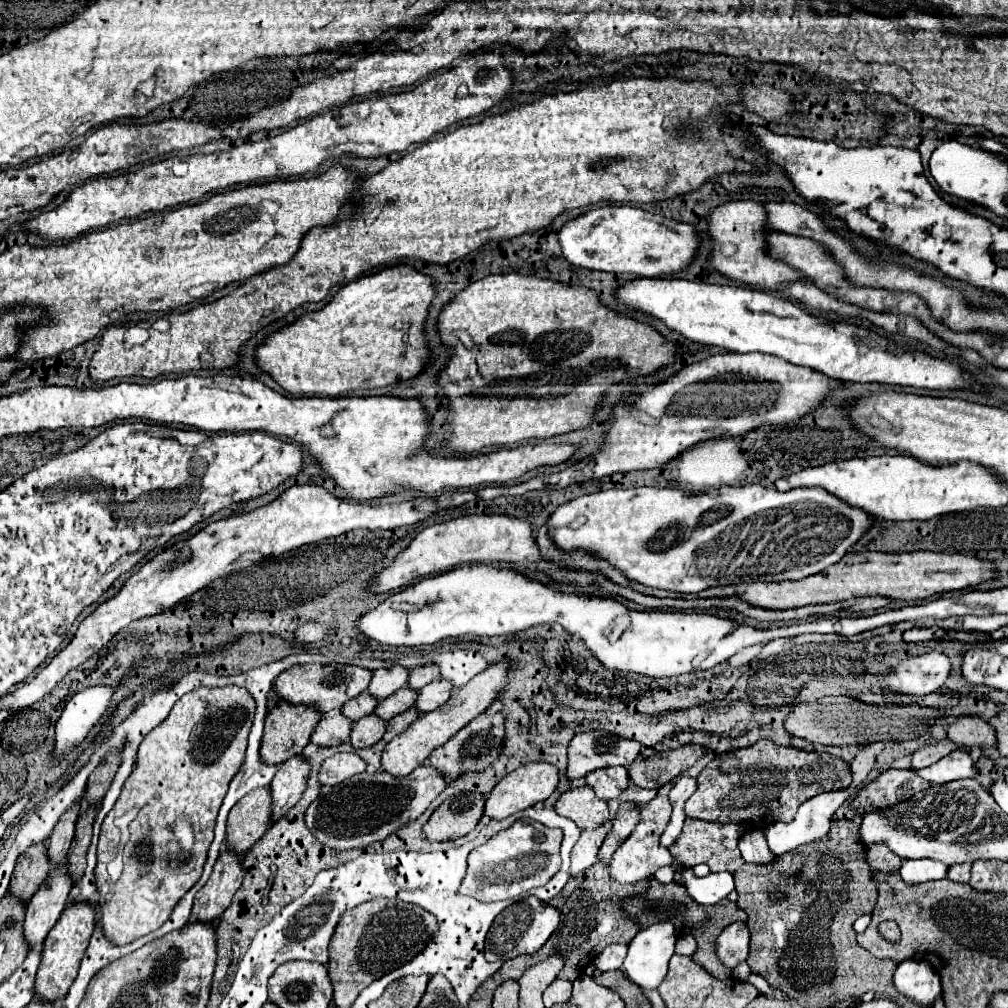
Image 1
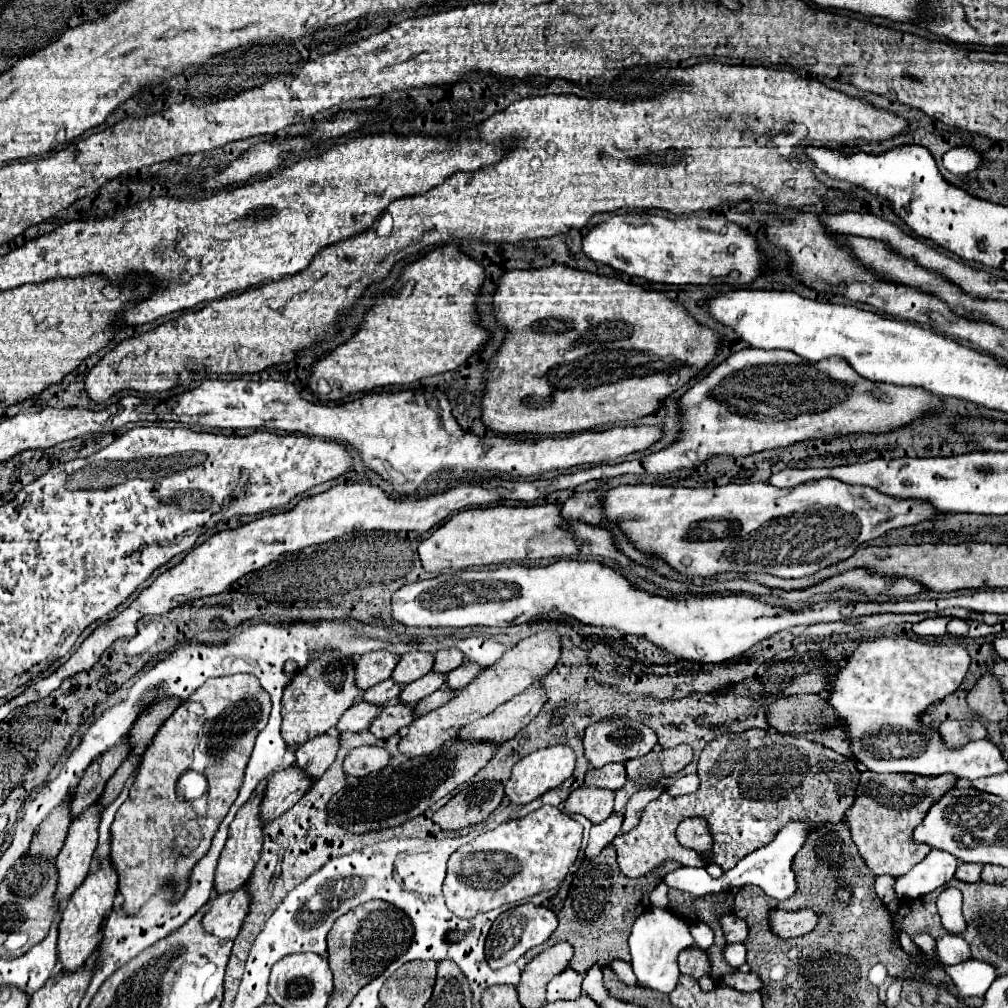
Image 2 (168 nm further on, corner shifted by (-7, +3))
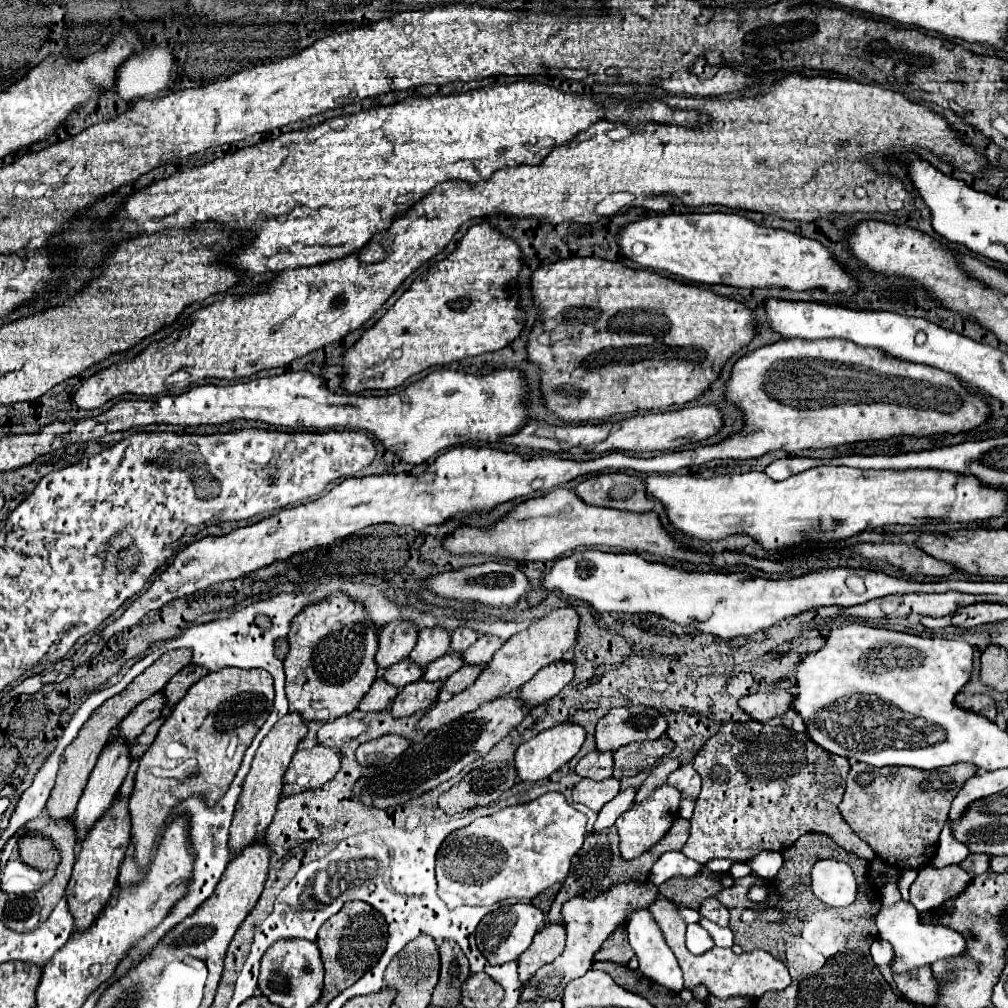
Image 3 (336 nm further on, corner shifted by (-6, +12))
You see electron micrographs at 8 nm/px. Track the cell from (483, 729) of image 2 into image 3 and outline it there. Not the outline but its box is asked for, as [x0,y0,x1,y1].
[518,661,574,709]

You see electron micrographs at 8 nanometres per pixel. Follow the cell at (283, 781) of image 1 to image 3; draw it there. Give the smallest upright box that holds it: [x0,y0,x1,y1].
[318,717,366,749]

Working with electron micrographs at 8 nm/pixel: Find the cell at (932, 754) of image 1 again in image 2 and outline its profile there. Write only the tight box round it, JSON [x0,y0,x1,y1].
[939,720,987,748]

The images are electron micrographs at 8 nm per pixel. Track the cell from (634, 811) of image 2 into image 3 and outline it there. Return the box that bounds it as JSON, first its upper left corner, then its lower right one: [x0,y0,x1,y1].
[634,759,680,805]

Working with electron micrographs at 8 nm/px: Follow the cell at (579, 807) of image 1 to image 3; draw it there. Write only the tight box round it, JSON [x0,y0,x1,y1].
[572,777,620,813]

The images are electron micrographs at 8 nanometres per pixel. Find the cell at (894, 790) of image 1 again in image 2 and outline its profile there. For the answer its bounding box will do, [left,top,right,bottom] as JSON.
[845,772,957,878]

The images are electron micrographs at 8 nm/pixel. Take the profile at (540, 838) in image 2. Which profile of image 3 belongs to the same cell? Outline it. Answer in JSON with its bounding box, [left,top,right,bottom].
[436,793,586,909]

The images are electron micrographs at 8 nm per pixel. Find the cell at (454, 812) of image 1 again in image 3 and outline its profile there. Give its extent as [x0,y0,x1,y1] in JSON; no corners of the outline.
[438,763,518,815]

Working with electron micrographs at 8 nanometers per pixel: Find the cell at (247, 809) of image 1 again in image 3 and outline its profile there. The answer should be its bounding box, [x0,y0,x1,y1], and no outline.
[282,745,340,797]

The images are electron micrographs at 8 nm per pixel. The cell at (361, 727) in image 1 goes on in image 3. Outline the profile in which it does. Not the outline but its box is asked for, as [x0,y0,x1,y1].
[390,681,438,717]

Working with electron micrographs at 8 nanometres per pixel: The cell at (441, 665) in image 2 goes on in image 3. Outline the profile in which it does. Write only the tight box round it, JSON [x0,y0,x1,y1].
[450,627,480,653]

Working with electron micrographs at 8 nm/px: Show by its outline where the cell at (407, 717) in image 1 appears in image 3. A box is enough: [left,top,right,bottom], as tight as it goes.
[440,665,482,693]

